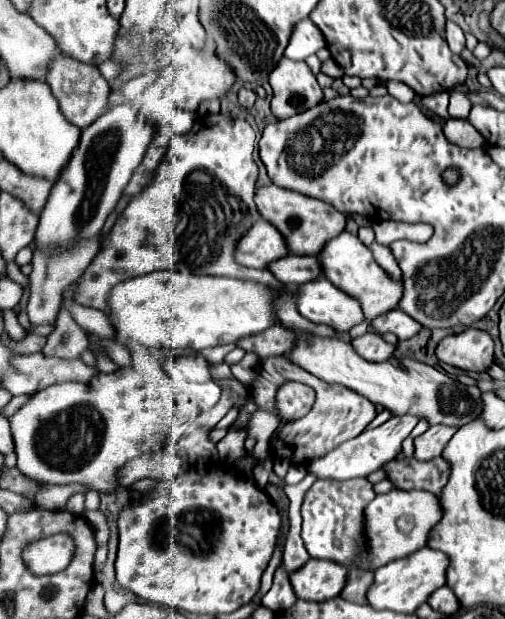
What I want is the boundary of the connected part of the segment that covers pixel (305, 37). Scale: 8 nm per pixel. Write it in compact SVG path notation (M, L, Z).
M306 19L294 27L284 57L292 61L304 61L308 55L314 55L320 47L326 47L326 39L322 37L320 29L310 19Z

